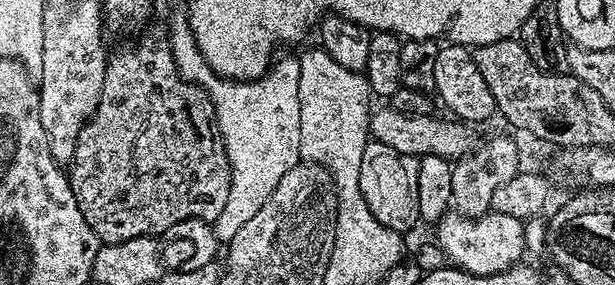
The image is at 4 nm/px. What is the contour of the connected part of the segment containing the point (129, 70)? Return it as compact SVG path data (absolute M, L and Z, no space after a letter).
M148 36L108 56L100 101L78 134L74 158L66 172L82 218L105 244L139 236L159 237L183 220L215 222L230 194L230 162L220 137L214 102L197 84L180 76L163 39Z

